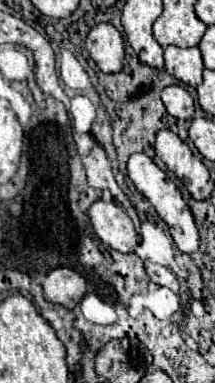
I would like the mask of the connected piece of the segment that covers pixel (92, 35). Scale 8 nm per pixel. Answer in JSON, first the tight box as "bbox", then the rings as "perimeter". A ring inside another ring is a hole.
{"bbox":[85,22,125,74],"perimeter":[[[101,22],[101,24],[93,26],[91,32],[87,34],[85,46],[89,50],[89,56],[101,68],[101,72],[113,74],[113,72],[121,70],[123,56],[125,56],[123,38],[113,24]]]}

